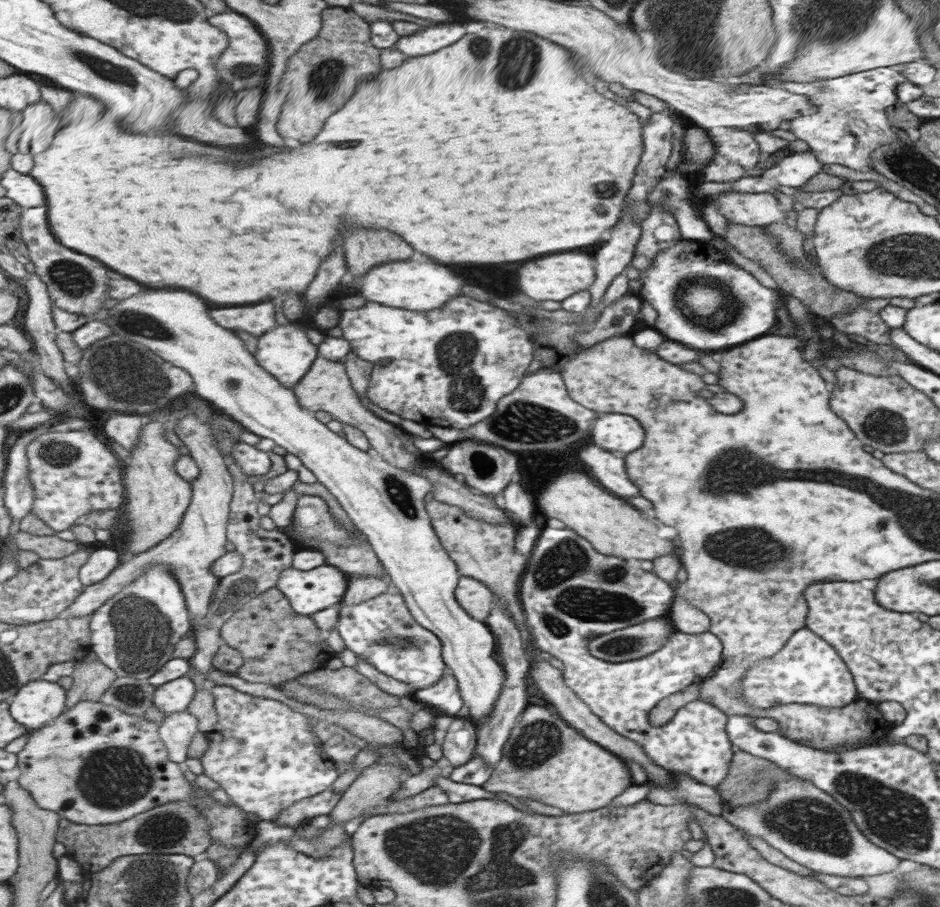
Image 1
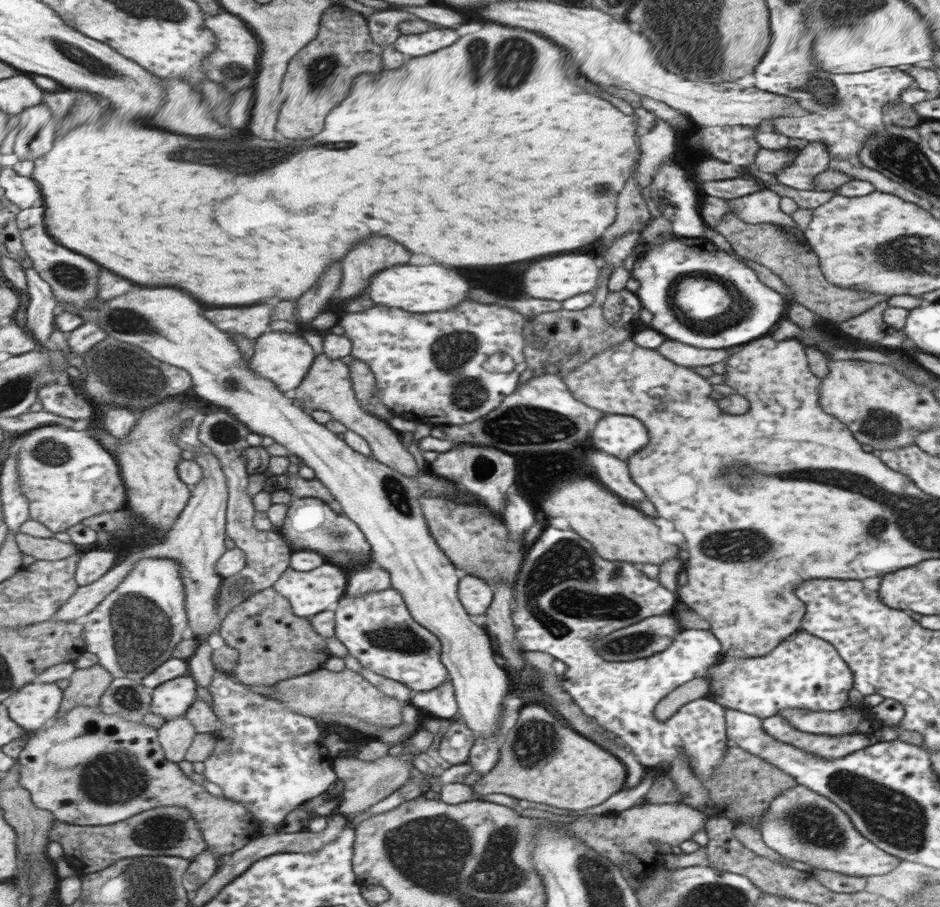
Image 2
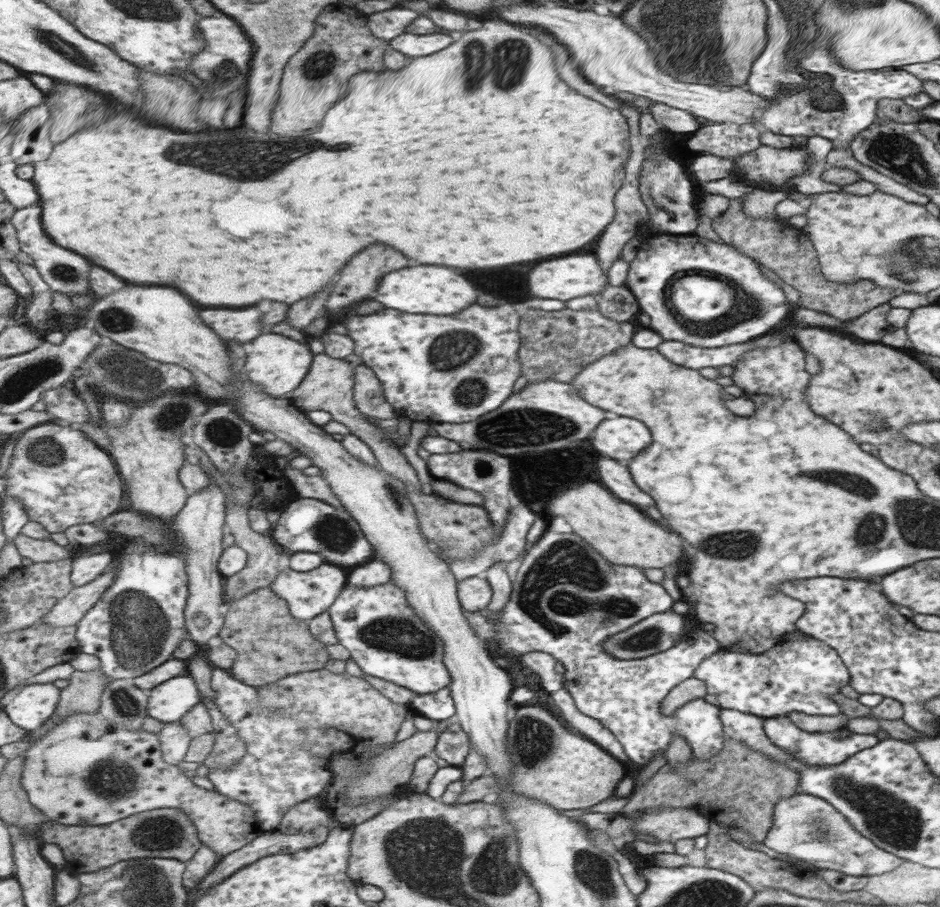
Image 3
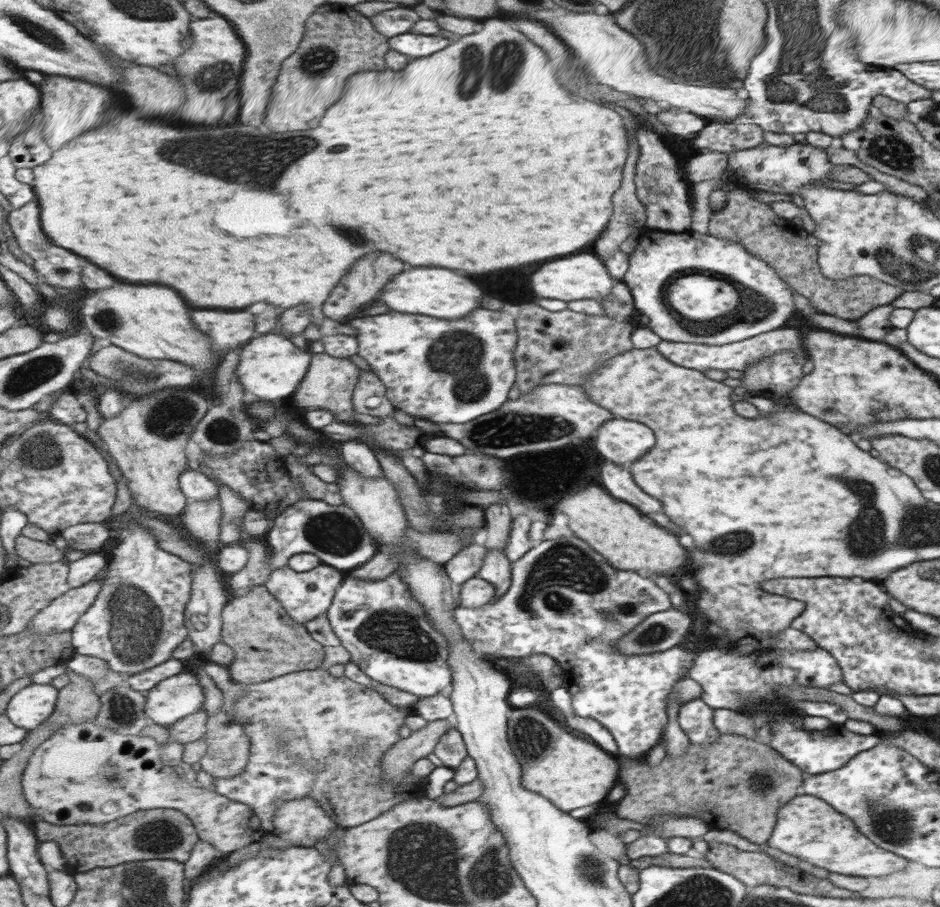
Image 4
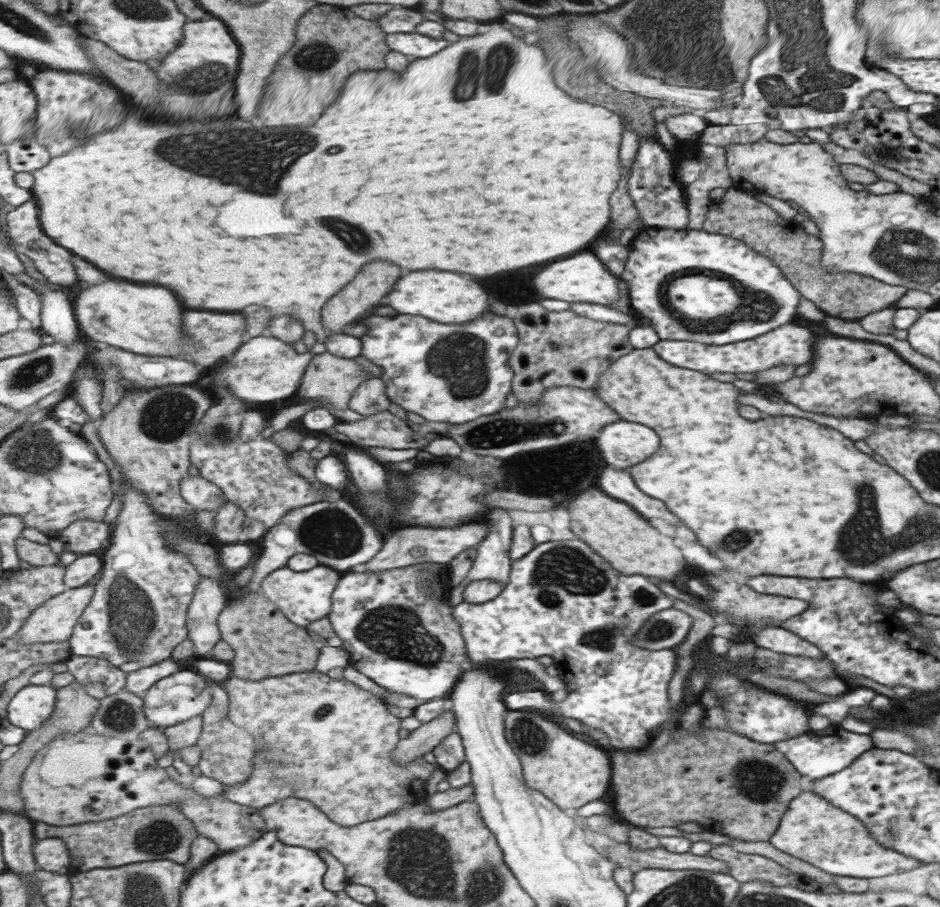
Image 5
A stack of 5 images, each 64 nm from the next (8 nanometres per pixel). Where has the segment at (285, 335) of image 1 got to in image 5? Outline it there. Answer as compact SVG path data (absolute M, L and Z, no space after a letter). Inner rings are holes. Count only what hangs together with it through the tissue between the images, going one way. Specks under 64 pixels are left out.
M259 336L243 344L241 350L237 350L237 354L233 354L233 358L227 362L227 366L217 368L211 377L215 386L223 384L223 388L233 392L236 398L240 398L245 403L278 402L281 404L286 398L298 392L313 357L314 354L309 350L299 353L291 344L287 346L287 342Z

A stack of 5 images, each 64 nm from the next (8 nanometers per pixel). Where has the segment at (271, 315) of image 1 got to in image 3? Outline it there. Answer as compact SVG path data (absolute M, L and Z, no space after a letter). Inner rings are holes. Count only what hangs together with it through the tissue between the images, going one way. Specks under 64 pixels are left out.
M259 308L247 310L203 310L201 320L209 324L223 342L251 342L261 334L263 312Z

